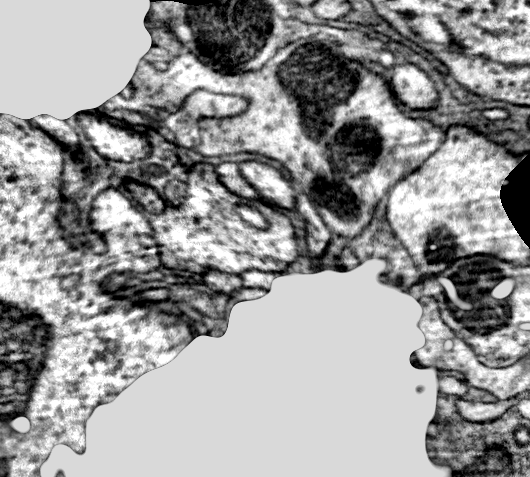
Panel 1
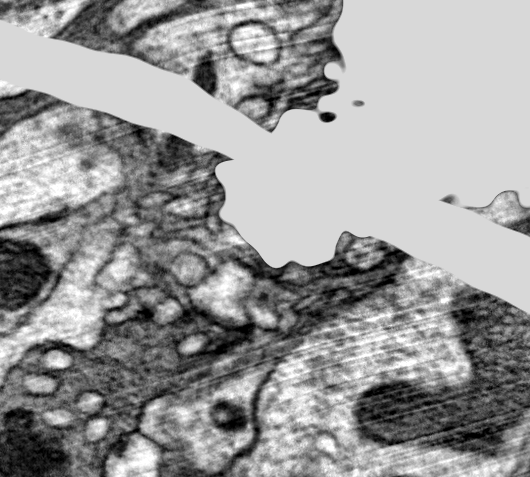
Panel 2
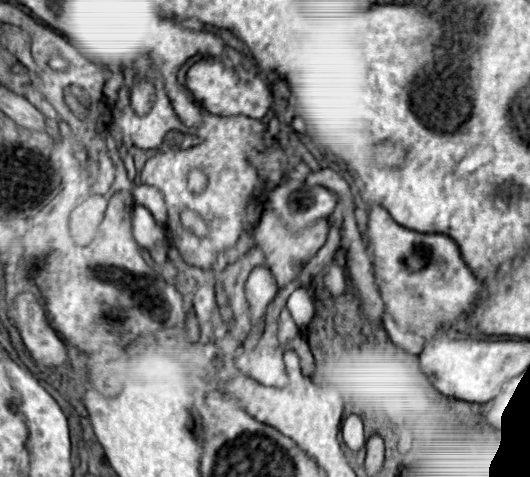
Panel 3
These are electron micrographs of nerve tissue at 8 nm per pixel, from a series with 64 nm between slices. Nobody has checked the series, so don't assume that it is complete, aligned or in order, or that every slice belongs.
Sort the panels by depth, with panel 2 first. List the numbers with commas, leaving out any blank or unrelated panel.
2, 3, 1

